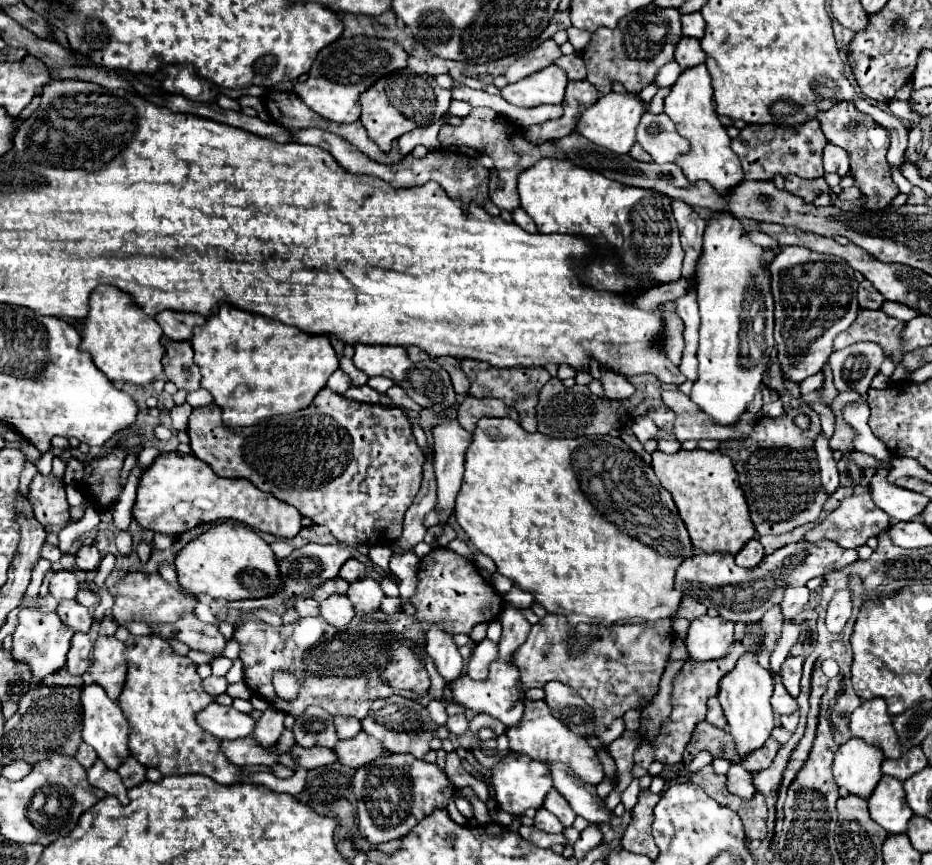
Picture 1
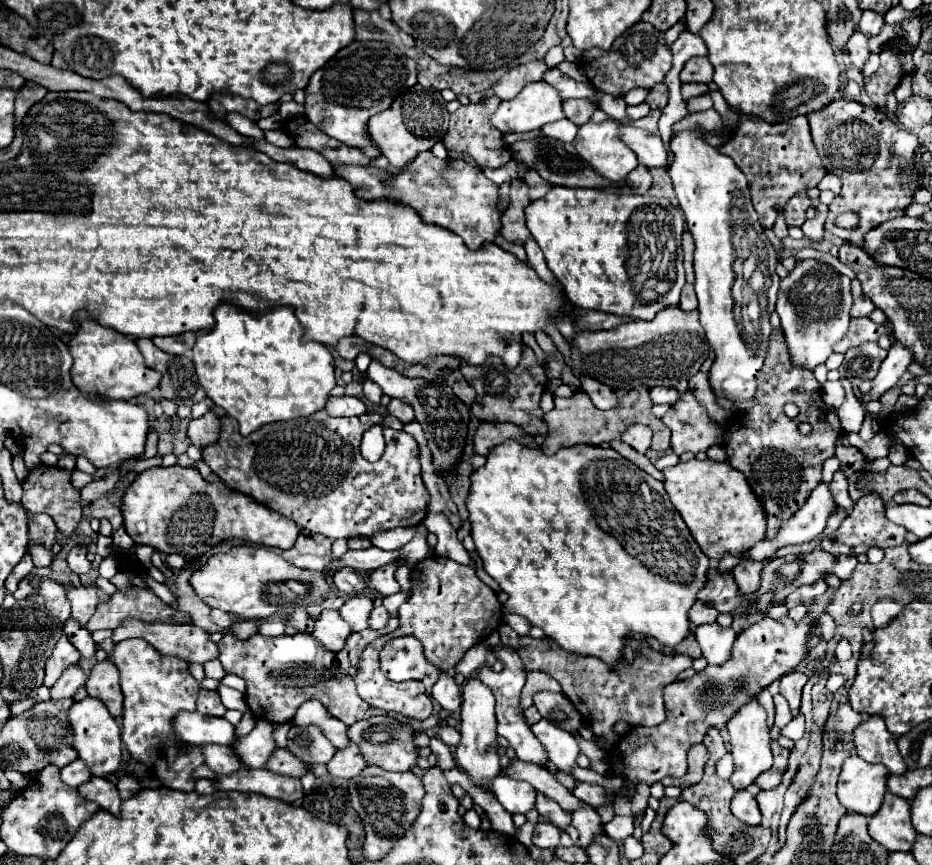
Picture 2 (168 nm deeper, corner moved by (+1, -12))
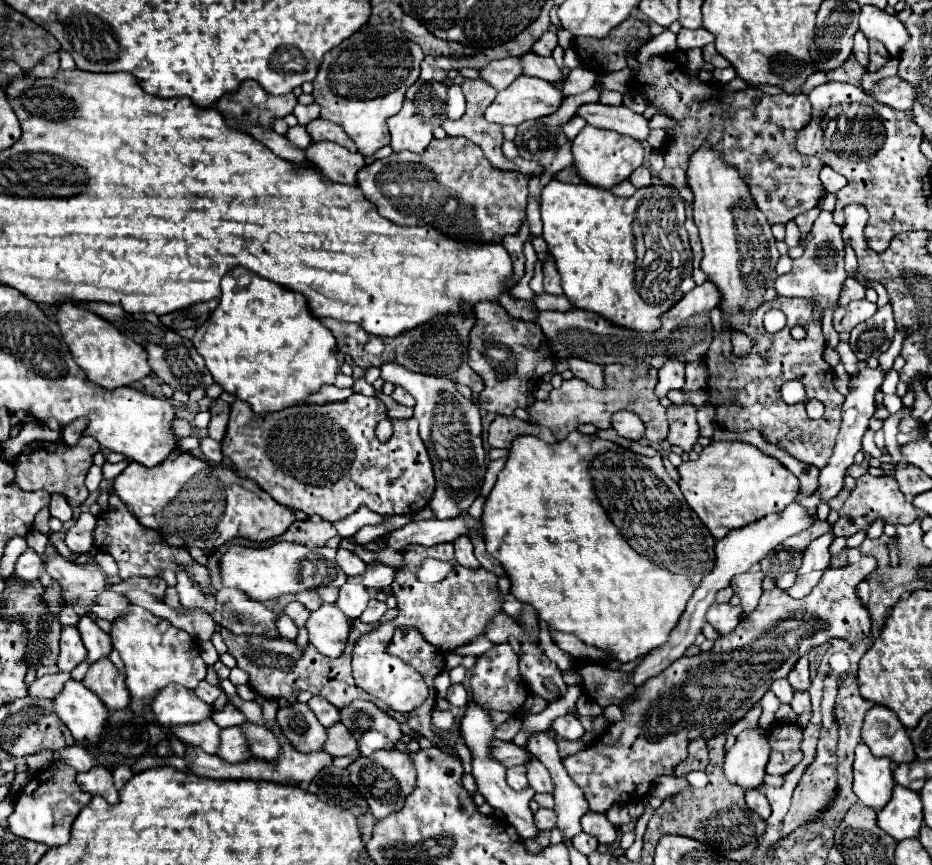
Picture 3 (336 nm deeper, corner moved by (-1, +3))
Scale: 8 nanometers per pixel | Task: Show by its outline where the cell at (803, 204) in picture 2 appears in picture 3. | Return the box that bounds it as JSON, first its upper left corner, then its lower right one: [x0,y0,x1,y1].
[795,206,819,238]

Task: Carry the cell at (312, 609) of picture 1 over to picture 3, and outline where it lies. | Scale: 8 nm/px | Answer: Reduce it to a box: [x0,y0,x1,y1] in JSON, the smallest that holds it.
[283,602,309,626]

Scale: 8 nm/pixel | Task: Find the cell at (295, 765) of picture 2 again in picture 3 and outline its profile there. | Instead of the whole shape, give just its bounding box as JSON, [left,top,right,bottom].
[243,722,281,760]

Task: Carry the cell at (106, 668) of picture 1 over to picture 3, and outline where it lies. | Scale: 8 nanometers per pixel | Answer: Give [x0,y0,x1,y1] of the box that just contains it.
[83,658,129,710]

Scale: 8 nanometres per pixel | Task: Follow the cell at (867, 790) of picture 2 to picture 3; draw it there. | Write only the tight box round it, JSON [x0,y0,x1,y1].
[853,744,895,808]

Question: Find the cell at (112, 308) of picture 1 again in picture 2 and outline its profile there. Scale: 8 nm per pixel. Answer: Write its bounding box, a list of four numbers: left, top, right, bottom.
[69,315,161,401]

